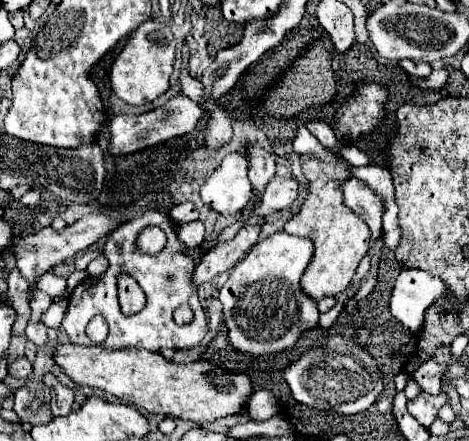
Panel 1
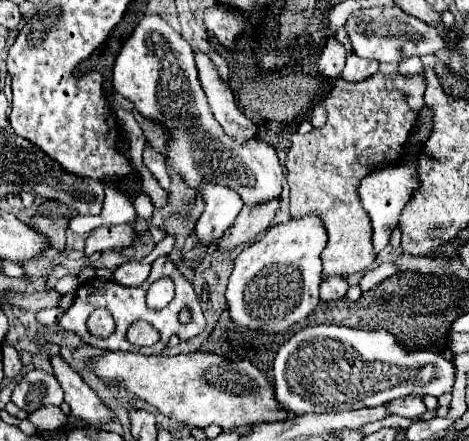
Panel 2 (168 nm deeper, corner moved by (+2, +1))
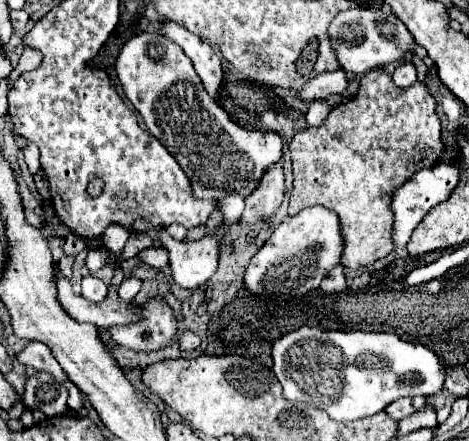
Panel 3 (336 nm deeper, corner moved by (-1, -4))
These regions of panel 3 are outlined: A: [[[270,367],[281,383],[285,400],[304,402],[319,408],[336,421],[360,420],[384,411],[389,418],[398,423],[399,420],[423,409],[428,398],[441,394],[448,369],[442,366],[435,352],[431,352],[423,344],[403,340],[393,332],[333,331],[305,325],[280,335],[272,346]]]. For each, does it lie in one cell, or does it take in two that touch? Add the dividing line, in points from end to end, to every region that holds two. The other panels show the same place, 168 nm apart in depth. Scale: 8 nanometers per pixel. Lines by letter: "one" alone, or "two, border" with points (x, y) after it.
A: two, border (426, 399), (419, 394), (410, 397), (399, 397), (389, 403), (384, 410)

